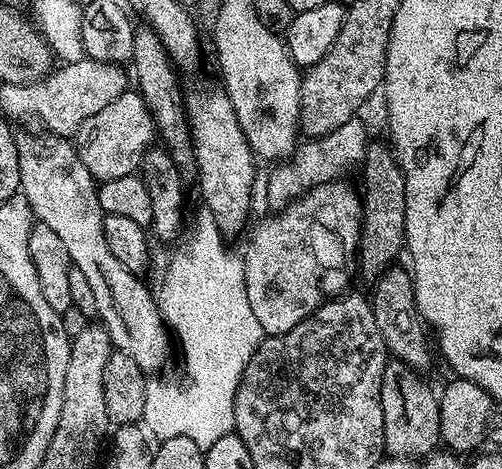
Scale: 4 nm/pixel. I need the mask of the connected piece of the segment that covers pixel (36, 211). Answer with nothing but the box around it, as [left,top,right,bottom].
[18,135,171,374]

